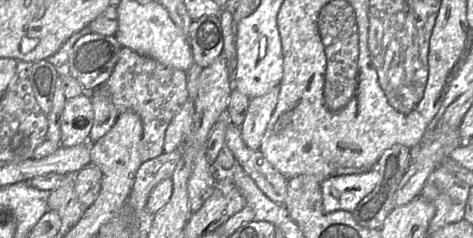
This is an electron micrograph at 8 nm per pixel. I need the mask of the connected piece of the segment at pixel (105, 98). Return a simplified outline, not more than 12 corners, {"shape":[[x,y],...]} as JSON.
{"shape":[[105,84],[88,93],[94,109],[92,144],[110,131],[119,112]]}

